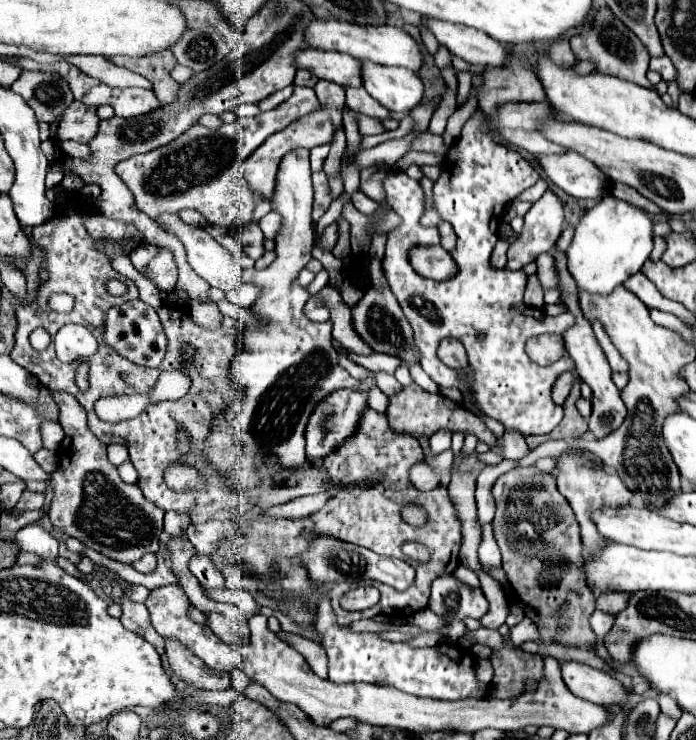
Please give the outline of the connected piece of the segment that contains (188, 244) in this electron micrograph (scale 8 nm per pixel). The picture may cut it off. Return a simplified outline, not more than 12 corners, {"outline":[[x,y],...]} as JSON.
{"outline":[[164,215],[192,267],[224,293],[246,283],[240,267],[204,229]]}

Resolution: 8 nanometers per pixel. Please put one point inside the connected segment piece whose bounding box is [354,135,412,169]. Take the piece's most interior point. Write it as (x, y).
(388, 153)

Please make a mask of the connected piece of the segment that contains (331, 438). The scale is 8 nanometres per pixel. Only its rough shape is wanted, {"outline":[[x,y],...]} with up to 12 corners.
{"outline":[[374,373],[336,389],[308,417],[306,463],[356,435]]}

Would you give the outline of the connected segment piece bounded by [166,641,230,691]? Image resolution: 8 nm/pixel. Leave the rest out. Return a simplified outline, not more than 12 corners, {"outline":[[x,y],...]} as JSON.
{"outline":[[166,641],[172,671],[196,689],[228,689],[230,675],[208,669]]}

